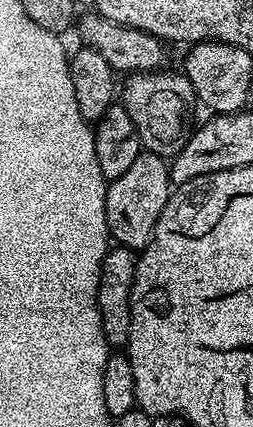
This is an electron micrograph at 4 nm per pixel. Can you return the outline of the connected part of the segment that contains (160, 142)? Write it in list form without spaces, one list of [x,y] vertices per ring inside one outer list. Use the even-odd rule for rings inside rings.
[[[157,69],[147,73],[132,73],[122,83],[122,105],[138,129],[141,144],[149,152],[164,153],[167,147],[181,138],[184,118],[188,115],[188,102],[193,102],[192,86],[182,73],[171,75],[168,69]]]

